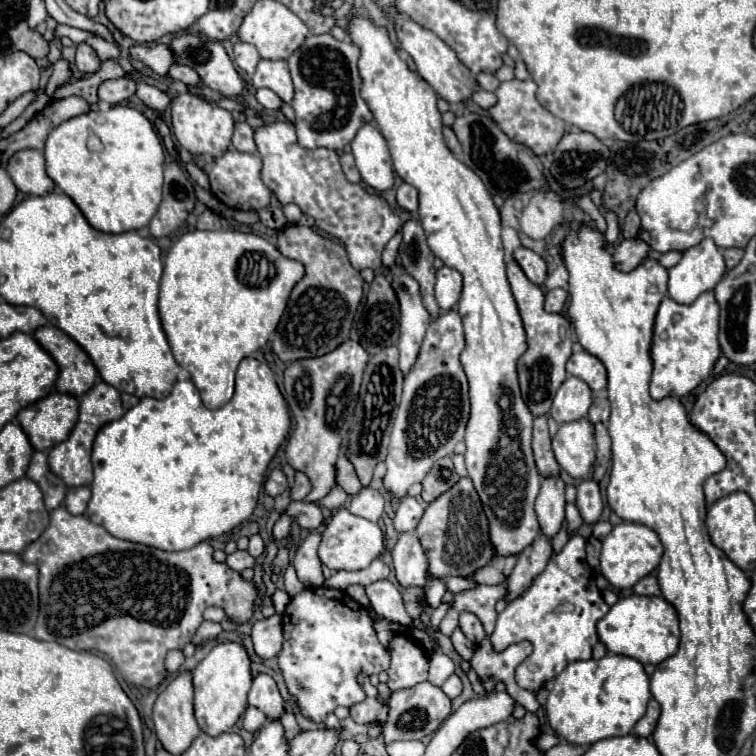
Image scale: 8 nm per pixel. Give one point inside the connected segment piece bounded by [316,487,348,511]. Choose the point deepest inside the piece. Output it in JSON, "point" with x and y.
{"point":[336,498]}

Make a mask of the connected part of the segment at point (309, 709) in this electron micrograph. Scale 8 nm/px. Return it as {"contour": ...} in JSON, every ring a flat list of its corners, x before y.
{"contour":[[316,587,316,589,304,589,300,595,296,595,286,611,282,613,282,633,284,633,284,645,278,655,278,665,284,675,284,681,288,685,288,691,298,699,302,713,322,723,328,713,332,713,336,707,352,707,366,699,362,687,356,681,356,673,362,671,366,675,386,671,390,667,390,653,388,649,378,641,376,631,372,629,372,621,368,617,368,609,358,605,354,599,350,599,344,591,328,589,328,587]]}

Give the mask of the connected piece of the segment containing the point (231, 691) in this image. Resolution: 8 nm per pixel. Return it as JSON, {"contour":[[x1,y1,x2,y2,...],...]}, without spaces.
{"contour":[[238,643,216,645,192,673,192,683,194,683,194,715,200,729,212,737,226,733,234,727,234,723,244,715,244,709,248,707,246,695,252,683,250,657]]}

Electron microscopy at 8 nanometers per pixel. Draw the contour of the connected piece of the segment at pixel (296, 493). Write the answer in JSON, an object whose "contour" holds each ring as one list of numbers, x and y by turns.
{"contour":[[298,471,296,477,294,477,294,487,292,487,292,491,290,491,292,501,302,501,310,491,312,491,312,483,308,481,308,477,306,477,304,473]]}

